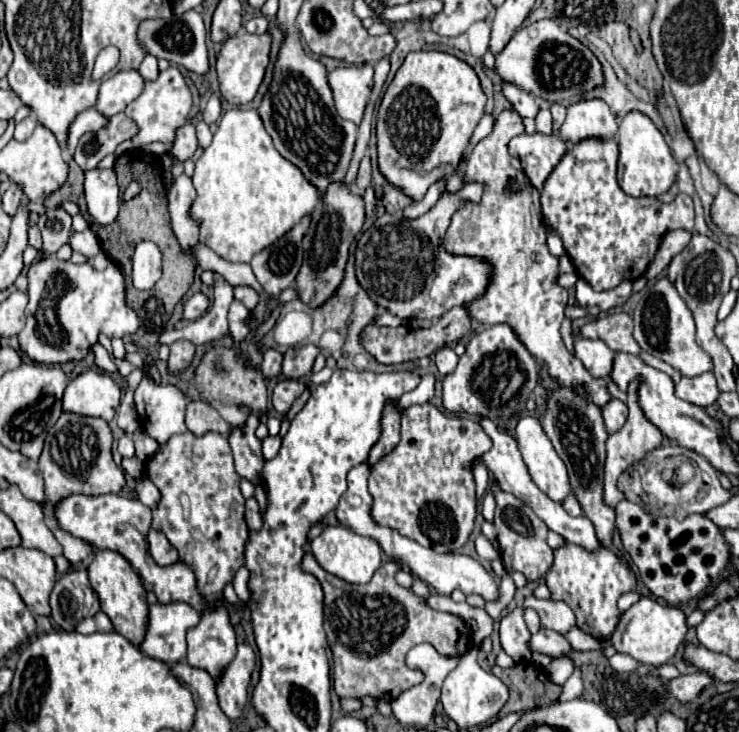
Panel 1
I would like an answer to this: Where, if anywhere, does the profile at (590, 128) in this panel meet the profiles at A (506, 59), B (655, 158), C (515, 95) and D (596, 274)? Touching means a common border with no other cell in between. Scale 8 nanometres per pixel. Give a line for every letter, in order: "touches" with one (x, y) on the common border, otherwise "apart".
A: touches (574, 101)
B: touches (617, 129)
C: apart
D: touches (592, 137)

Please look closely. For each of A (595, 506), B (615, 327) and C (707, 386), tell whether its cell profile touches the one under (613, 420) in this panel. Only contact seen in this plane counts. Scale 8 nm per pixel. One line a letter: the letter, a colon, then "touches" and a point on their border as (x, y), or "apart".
A: touches (604, 422)
B: apart
C: apart

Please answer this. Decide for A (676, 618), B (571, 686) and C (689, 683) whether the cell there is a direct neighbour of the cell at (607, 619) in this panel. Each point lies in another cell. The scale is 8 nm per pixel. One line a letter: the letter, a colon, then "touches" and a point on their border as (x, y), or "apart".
A: touches (616, 626)
B: apart
C: apart

